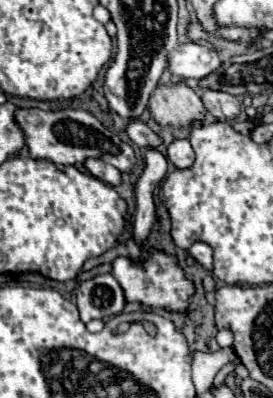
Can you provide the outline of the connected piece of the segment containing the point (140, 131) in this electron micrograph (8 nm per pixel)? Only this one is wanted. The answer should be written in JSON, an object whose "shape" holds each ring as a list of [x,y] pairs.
{"shape":[[[132,121],[128,125],[128,137],[138,145],[138,147],[148,147],[148,149],[156,149],[162,139],[160,135],[156,135],[148,125],[140,123],[140,121]]]}

